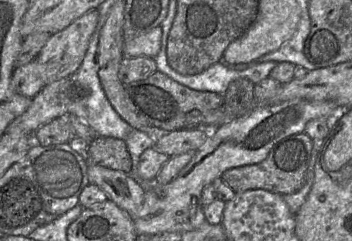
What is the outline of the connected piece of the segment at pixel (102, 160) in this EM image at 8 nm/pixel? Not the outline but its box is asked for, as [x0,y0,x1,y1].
[84,135,131,174]

